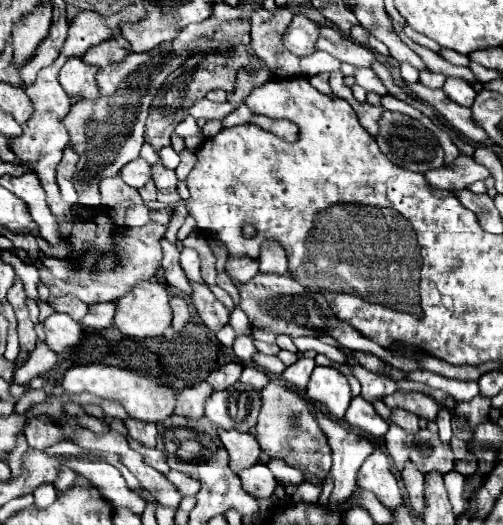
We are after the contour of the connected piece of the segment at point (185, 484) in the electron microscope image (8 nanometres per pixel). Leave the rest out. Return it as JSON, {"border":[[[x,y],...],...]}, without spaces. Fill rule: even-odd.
{"border":[[[170,470],[170,472],[166,474],[166,478],[176,486],[176,490],[178,490],[182,496],[194,496],[194,494],[198,492],[198,488],[200,488],[196,480],[192,480],[192,478],[188,478],[186,474],[176,472],[176,470]]]}

